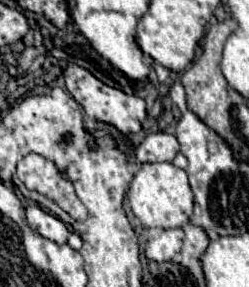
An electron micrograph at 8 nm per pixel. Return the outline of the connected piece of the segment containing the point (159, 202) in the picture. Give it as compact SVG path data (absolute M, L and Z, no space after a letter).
M144 163L132 179L132 185L128 189L128 203L144 227L176 229L190 221L194 195L190 191L188 175L184 169L178 169L172 163Z

